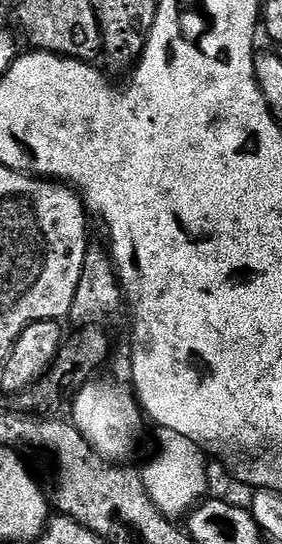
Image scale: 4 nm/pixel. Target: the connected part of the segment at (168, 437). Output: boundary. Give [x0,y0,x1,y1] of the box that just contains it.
[141,428,210,518]

